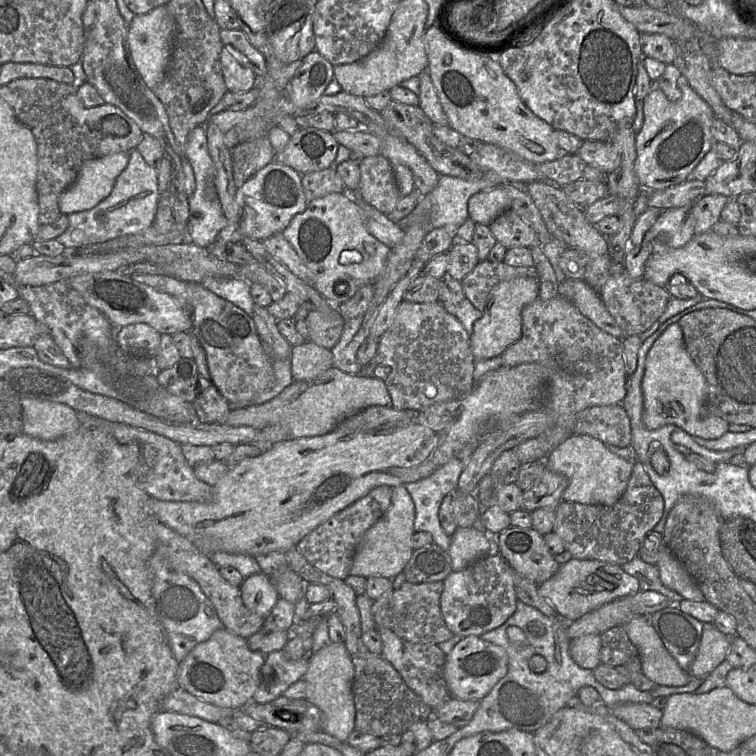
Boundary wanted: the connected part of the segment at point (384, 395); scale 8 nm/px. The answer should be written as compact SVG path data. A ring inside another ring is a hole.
M331 367L316 379L294 381L274 399L263 404L231 410L224 424L250 426L257 430L279 423L288 426L291 438L320 436L345 418L369 406L391 406L391 396L382 379L352 375Z

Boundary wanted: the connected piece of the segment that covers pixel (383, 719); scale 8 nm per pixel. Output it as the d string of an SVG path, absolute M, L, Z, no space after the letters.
M292 548L285 552L287 561L305 582L323 584L332 592L336 603L335 612L339 615L345 632L345 646L354 665L352 694L355 704L354 729L376 737L398 734L402 735L411 725L428 721L434 710L426 705L421 698L404 682L399 672L381 655L368 650L362 641L362 630L359 610L356 605L357 594L342 579L332 577L311 565L297 550Z

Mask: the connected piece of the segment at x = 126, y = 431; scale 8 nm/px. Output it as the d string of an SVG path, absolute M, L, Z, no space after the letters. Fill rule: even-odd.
M112 423L112 434L119 443L135 442L138 445L148 444L155 448L156 462L143 483L143 489L149 496L174 502L208 502L212 499L213 487L196 477L193 467L189 466L182 453L181 444L146 429L123 423Z

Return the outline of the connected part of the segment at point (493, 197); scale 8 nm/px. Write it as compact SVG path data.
M502 186L491 187L472 195L468 201L469 218L489 226L501 213L510 209L511 200Z

